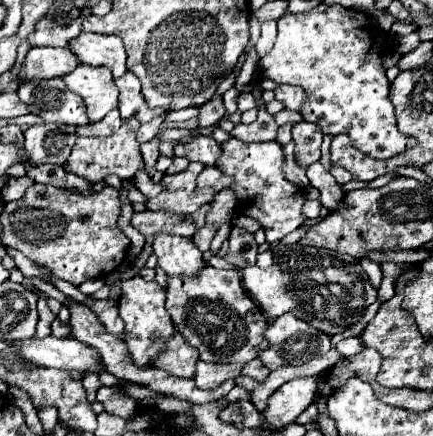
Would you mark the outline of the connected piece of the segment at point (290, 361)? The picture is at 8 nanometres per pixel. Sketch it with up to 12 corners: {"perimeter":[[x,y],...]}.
{"perimeter":[[292,312],[270,320],[260,360],[300,366],[330,350],[330,336]]}

